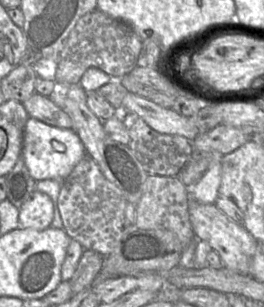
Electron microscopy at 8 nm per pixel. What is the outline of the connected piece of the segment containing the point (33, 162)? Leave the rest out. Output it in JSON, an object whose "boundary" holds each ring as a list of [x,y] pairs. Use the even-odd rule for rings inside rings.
{"boundary":[[[30,116],[27,119],[23,133],[22,157],[34,180],[64,180],[86,154],[80,137],[73,129],[50,126]]]}

